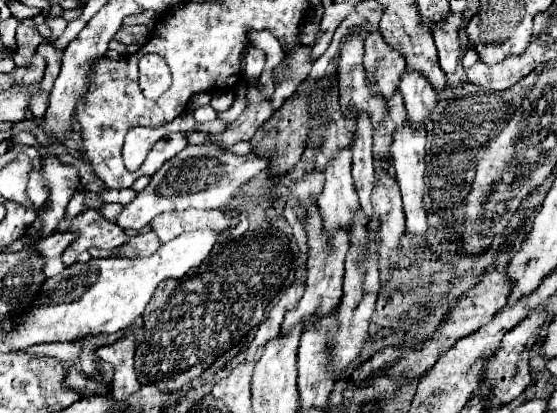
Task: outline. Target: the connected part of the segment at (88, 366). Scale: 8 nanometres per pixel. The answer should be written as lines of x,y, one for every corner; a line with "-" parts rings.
105,335
105,337
97,337
97,339
87,339
85,345
83,345
83,353
81,353
81,371
85,371
85,375
97,375
97,355
95,355
95,349
101,347
101,345
107,345
109,341
113,341
115,335

